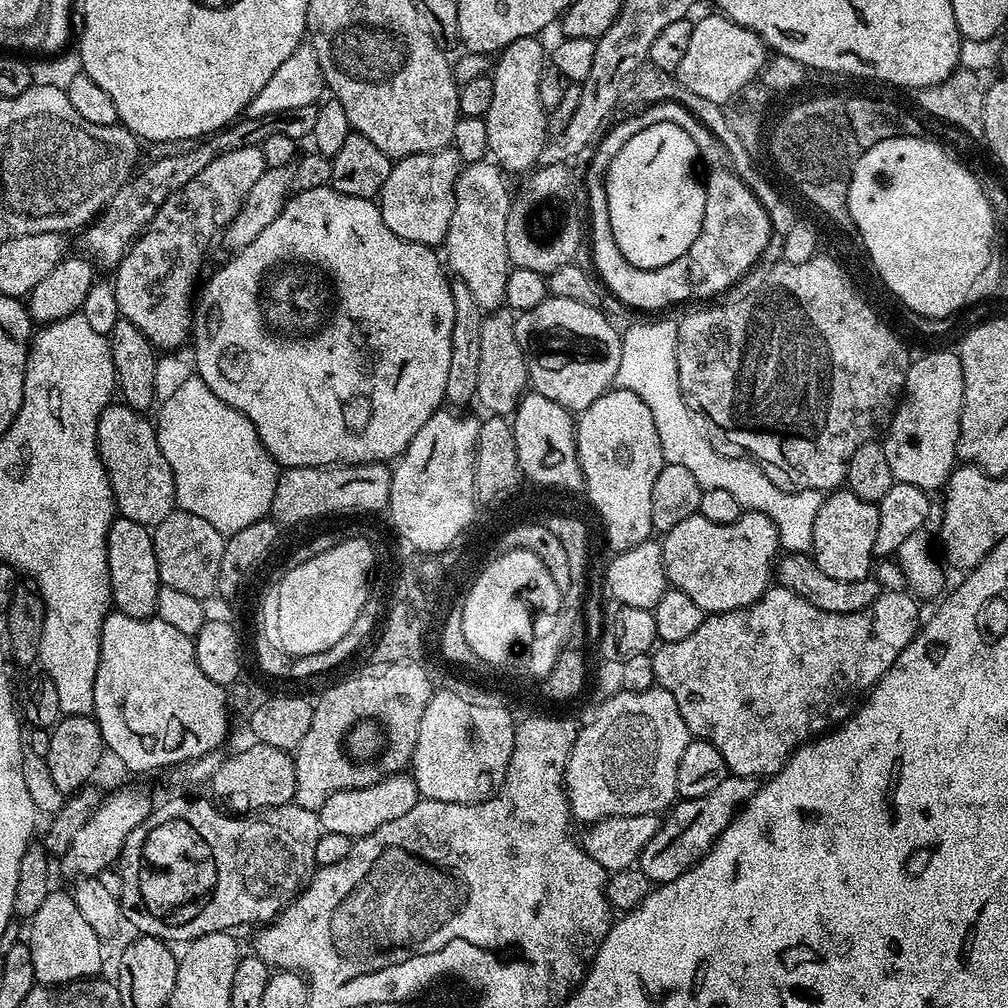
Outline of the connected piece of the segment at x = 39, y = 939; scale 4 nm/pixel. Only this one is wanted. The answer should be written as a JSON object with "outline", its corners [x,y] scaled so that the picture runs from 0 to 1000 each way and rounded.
{"outline":[[[70,884],[49,885],[46,895],[42,895],[38,902],[38,907],[30,911],[30,917],[32,922],[28,925],[26,936],[30,942],[30,950],[34,950],[37,977],[59,978],[100,967],[99,959],[103,956],[103,948],[99,945],[101,934],[86,917],[85,911],[81,911]]]}

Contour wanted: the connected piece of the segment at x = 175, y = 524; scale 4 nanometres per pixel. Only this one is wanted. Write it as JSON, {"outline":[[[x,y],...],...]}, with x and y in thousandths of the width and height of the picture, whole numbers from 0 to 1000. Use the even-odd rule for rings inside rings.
{"outline":[[[172,506],[168,512],[150,525],[153,538],[153,554],[157,554],[157,569],[162,582],[169,585],[181,585],[200,596],[206,591],[215,590],[218,581],[218,563],[222,549],[223,532],[204,514],[196,514],[196,510],[188,510]]]}

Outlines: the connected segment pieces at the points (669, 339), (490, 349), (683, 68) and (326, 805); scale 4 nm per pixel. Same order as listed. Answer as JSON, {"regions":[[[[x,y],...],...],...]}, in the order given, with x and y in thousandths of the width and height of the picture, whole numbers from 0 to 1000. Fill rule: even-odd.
{"regions":[[[[670,316],[643,317],[640,321],[627,321],[623,326],[618,326],[615,338],[617,355],[613,359],[611,381],[633,391],[633,395],[637,395],[641,403],[645,403],[645,411],[649,411],[649,424],[653,426],[653,438],[657,438],[660,460],[685,466],[685,470],[688,470],[689,476],[694,479],[695,485],[721,486],[732,497],[735,505],[760,510],[760,514],[764,514],[764,518],[768,518],[772,526],[774,543],[779,549],[801,549],[806,542],[808,516],[812,514],[812,506],[815,502],[818,489],[803,484],[773,484],[751,457],[745,454],[729,456],[726,452],[717,452],[694,430],[694,425],[690,422],[691,414],[679,398],[673,379],[671,322]]],[[[504,308],[485,309],[478,319],[478,355],[474,359],[472,388],[474,401],[481,405],[481,410],[507,414],[524,384],[524,362],[520,360],[520,352],[514,343],[509,311]]],[[[709,15],[698,16],[688,23],[685,46],[677,62],[673,62],[669,74],[688,93],[703,101],[720,102],[753,76],[764,52],[750,32],[745,32],[740,26],[732,26],[732,22],[720,15]]],[[[394,768],[384,770],[367,780],[359,780],[351,784],[335,784],[319,796],[317,805],[317,820],[327,827],[343,827],[356,831],[375,823],[375,819],[383,819],[383,815],[391,815],[391,812],[399,812],[407,800],[411,800],[418,788],[408,769]]]]}

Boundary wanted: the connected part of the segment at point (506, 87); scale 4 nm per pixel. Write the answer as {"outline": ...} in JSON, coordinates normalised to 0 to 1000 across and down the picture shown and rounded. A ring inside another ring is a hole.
{"outline":[[[531,36],[506,42],[506,46],[502,46],[491,57],[490,66],[486,71],[490,81],[490,97],[486,100],[486,109],[479,115],[484,150],[487,158],[504,173],[523,172],[535,160],[540,142],[546,134],[542,103],[540,107],[536,100],[536,74],[540,71],[540,60],[542,63],[542,48],[540,52],[536,42]]]}

